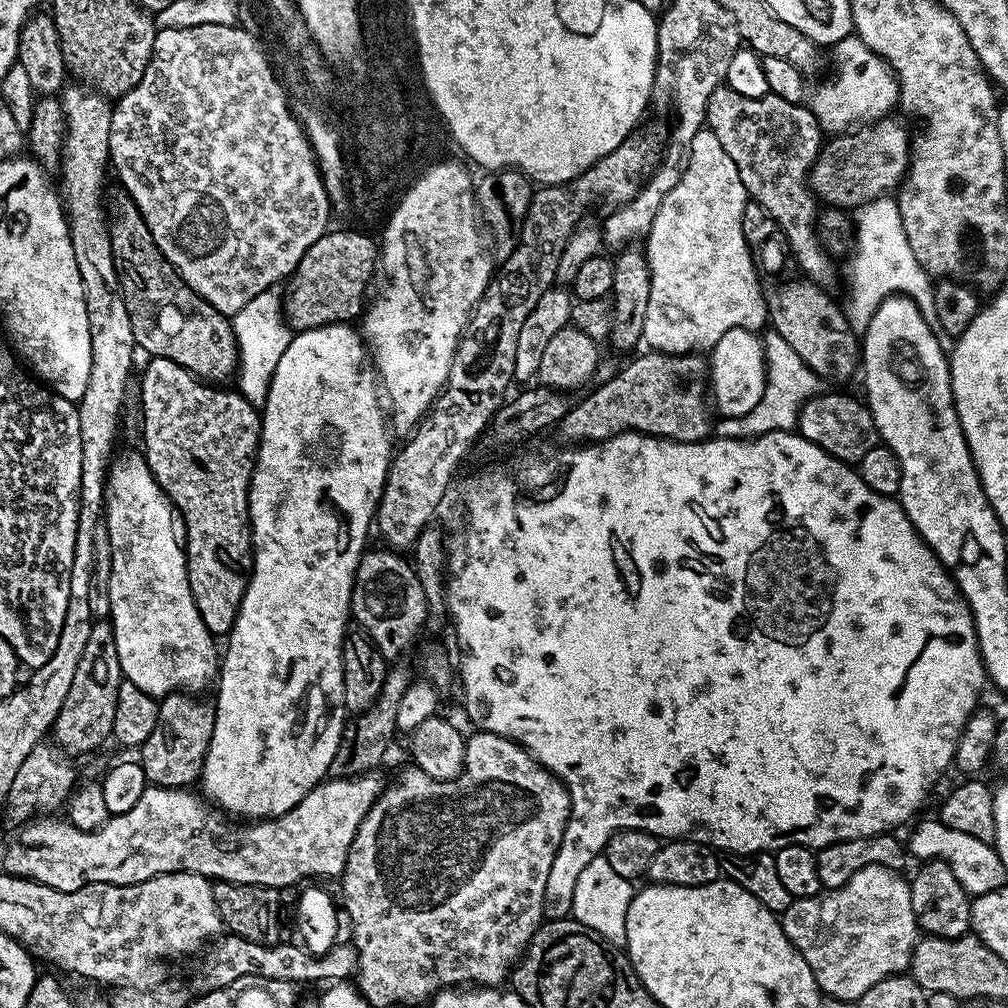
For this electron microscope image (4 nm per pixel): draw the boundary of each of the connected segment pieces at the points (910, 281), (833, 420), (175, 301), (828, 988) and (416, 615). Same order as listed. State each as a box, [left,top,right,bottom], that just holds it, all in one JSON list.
[[846,195,936,334],[796,391,880,466],[109,188,240,382],[782,866,918,1002],[351,546,428,662]]

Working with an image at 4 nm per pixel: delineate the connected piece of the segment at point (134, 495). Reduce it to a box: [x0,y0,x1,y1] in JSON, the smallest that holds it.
[102,451,218,698]

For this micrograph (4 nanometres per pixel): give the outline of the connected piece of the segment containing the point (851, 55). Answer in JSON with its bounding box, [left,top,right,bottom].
[810,34,900,134]

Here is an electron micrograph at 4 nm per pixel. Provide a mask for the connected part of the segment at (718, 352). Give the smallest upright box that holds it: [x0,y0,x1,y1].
[710,328,768,417]

